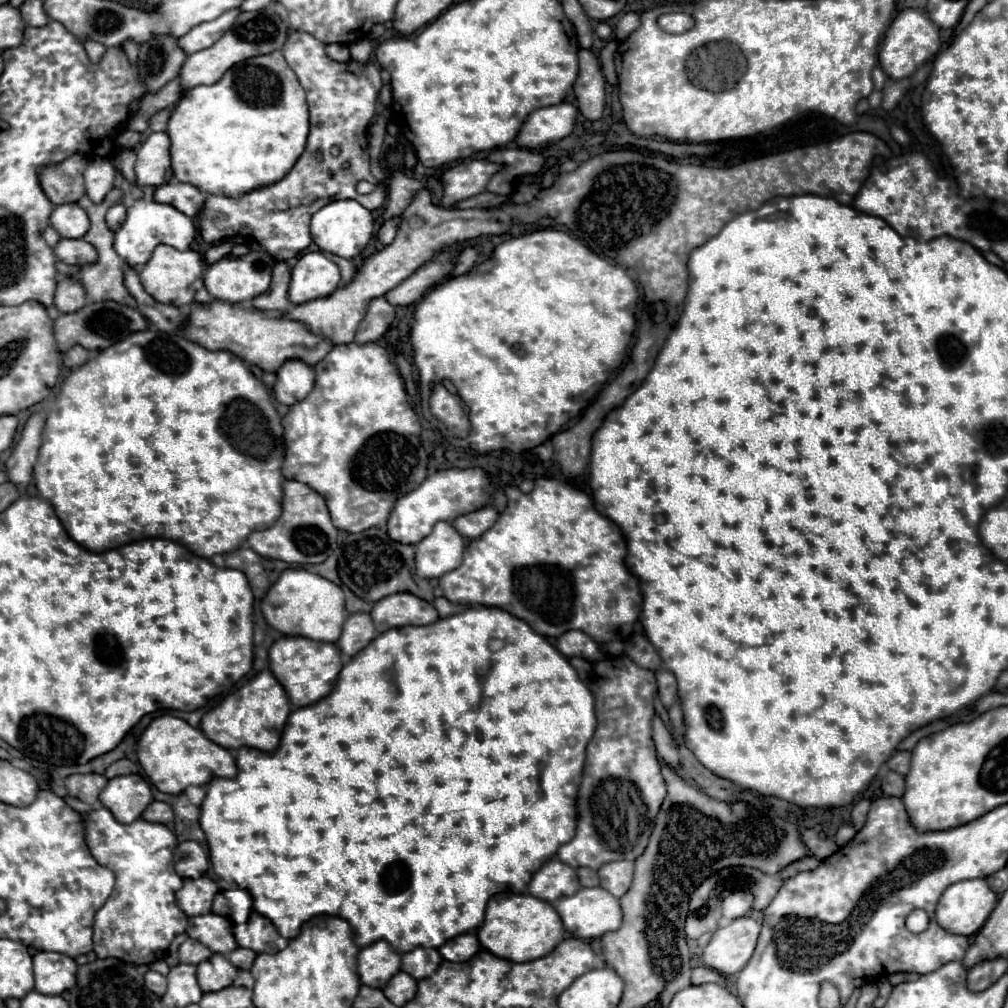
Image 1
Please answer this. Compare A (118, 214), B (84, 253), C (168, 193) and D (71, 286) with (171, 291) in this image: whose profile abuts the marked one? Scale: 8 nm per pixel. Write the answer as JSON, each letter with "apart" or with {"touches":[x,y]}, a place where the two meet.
{"A":"apart","B":"apart","C":"apart","D":"apart"}

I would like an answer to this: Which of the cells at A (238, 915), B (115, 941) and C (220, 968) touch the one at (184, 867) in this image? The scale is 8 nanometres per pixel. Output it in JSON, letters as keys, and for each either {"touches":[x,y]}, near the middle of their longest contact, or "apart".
{"A":"apart","B":{"touches":[173,865]},"C":"apart"}

